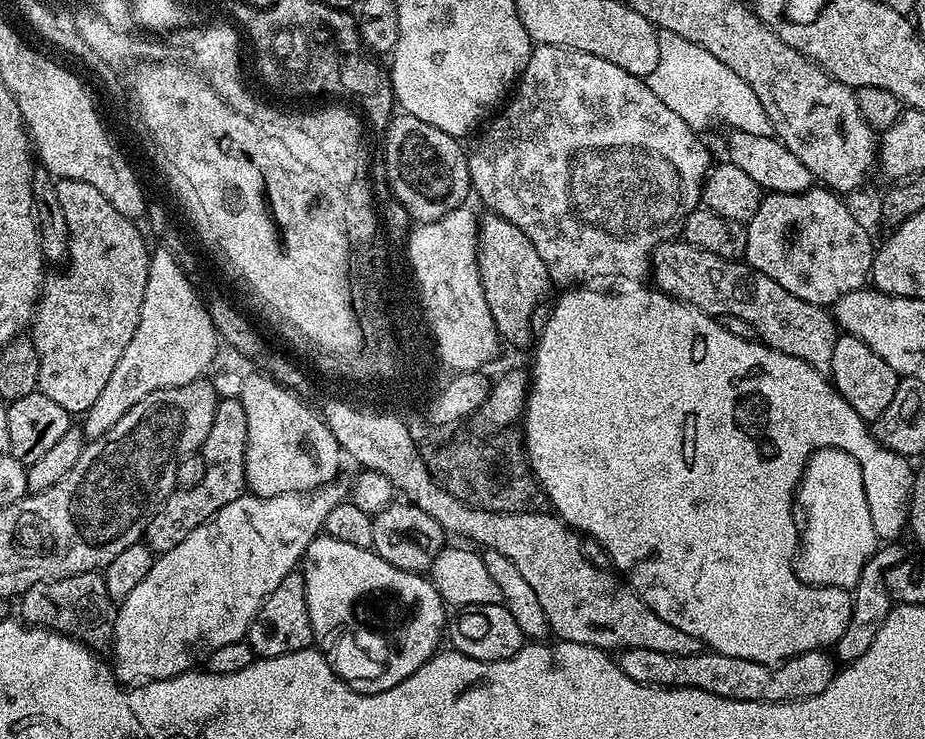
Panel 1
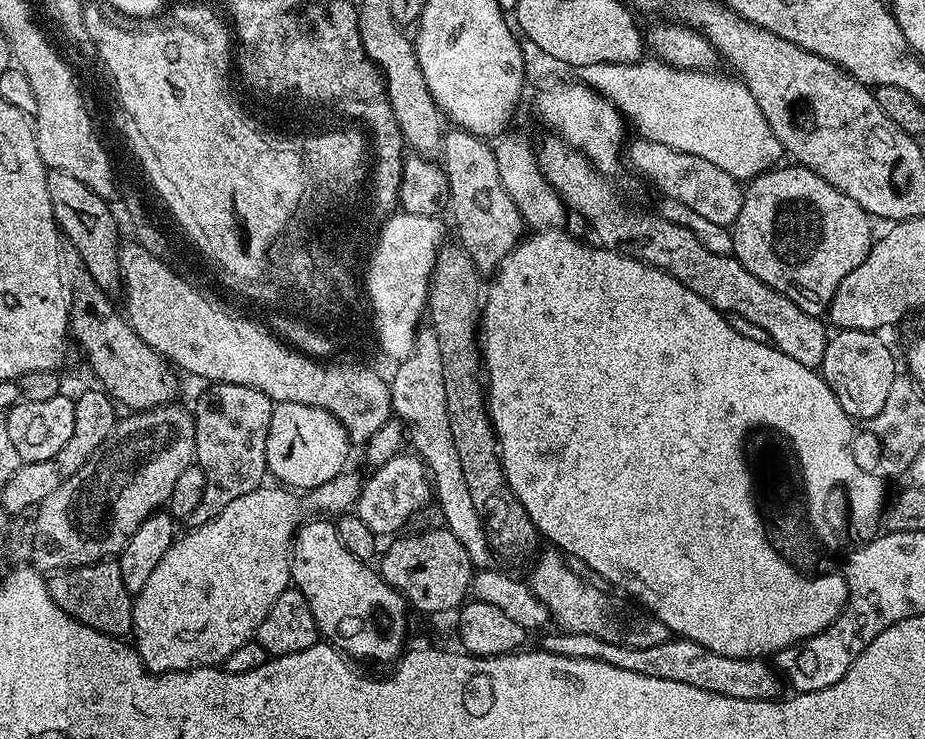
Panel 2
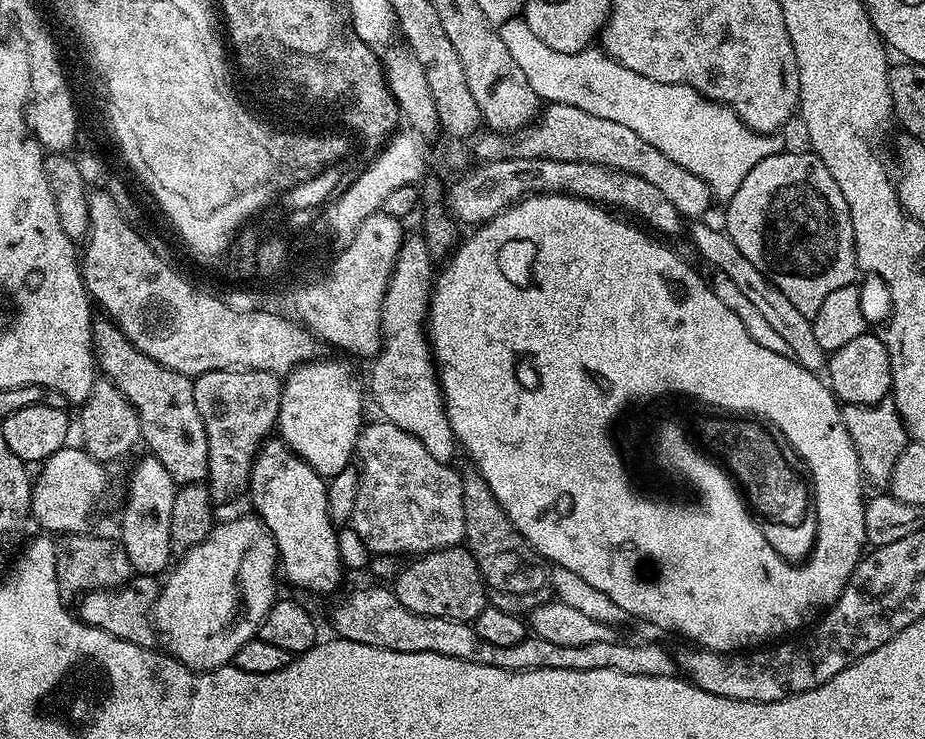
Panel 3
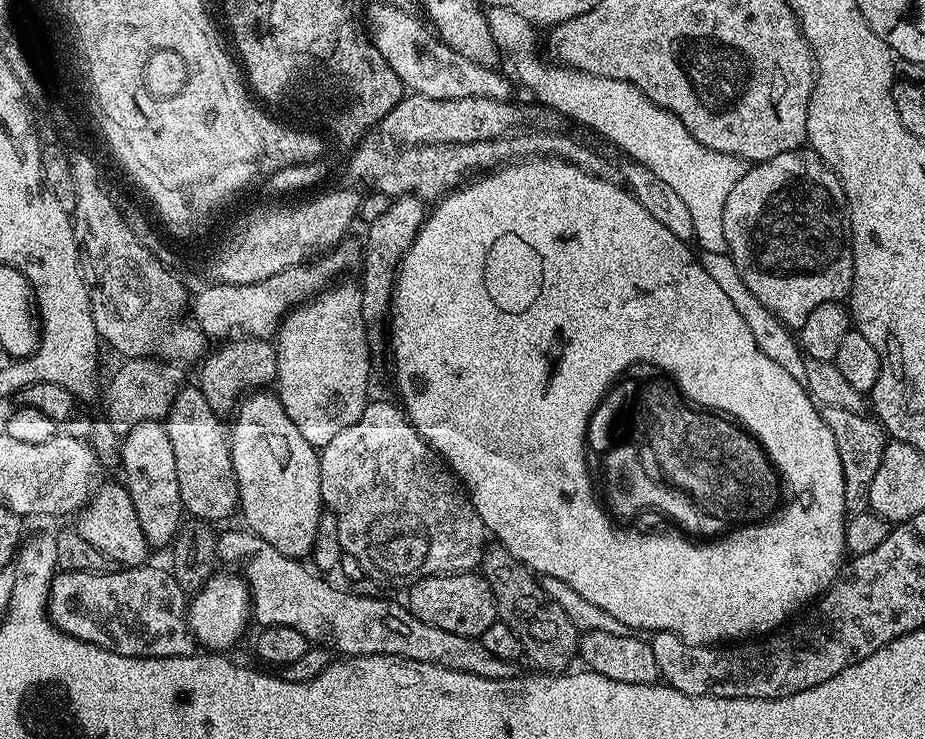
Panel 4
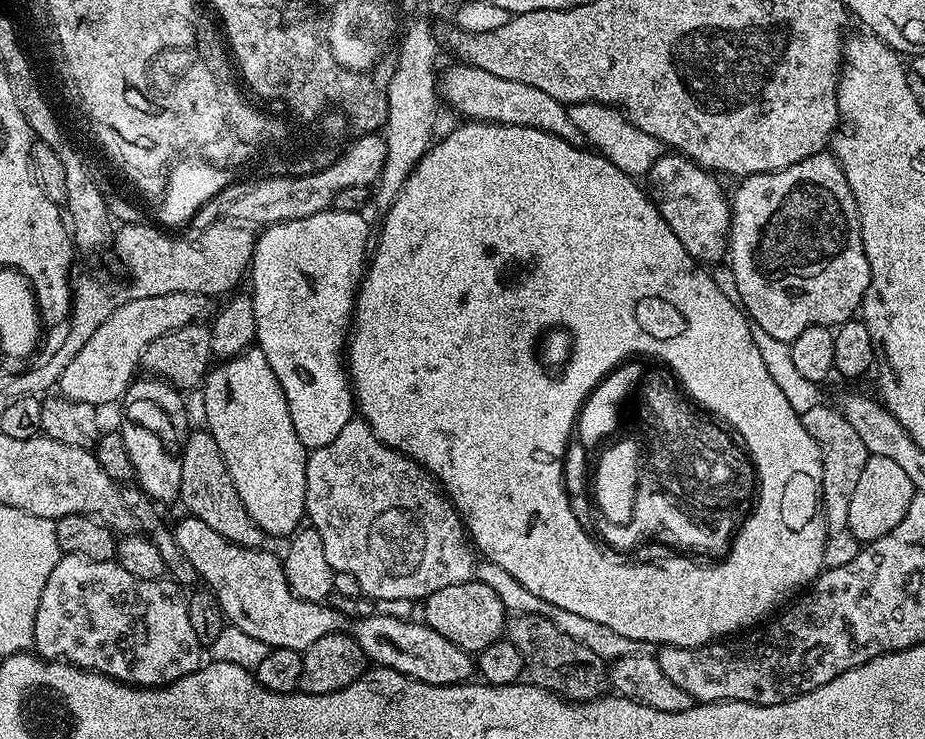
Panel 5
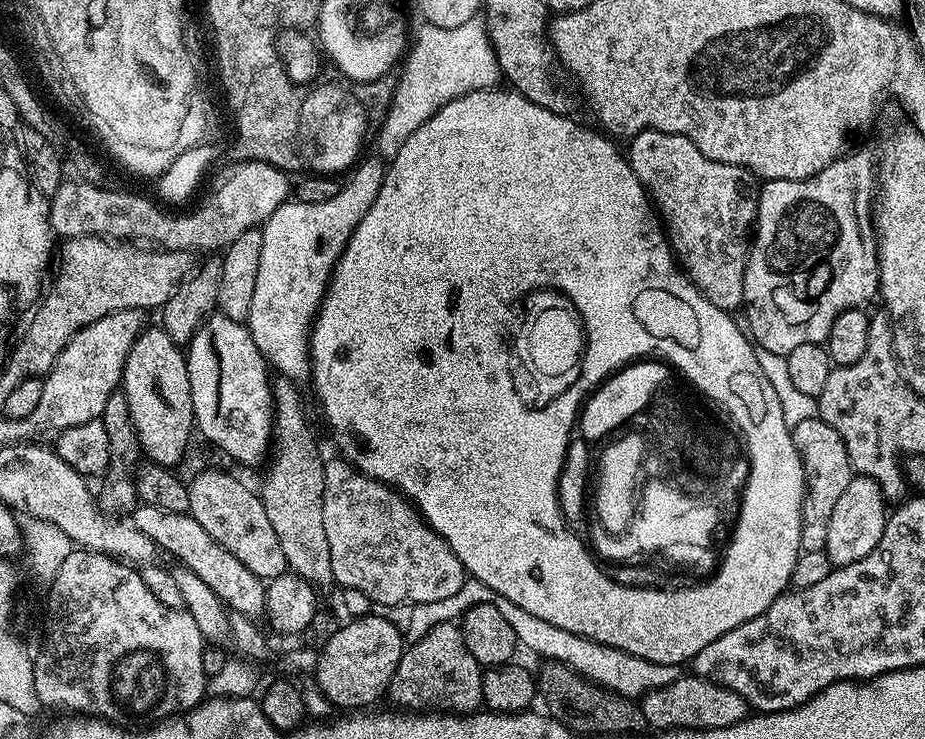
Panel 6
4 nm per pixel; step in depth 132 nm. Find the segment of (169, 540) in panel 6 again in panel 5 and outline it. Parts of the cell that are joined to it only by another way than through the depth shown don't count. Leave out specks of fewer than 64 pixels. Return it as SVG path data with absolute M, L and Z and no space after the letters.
M185 515L183 519L174 524L178 546L182 548L183 554L190 560L190 565L197 571L199 579L216 596L225 621L229 625L237 627L245 634L250 634L253 638L258 638L268 648L285 648L301 654L310 646L314 646L318 638L326 638L326 634L342 632L349 627L347 618L338 609L327 608L329 605L324 602L303 600L290 590L279 555L264 552L265 550L260 548L238 546L222 538L218 530L210 530L210 526L206 526L206 522L202 522L197 516Z

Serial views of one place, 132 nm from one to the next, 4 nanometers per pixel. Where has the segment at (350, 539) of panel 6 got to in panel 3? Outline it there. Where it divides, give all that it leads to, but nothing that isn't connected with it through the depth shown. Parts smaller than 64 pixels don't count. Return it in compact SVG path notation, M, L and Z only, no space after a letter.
M377 419L377 424L372 424L363 429L360 433L358 441L358 471L360 474L360 485L358 486L358 494L354 502L354 510L352 511L352 519L350 527L358 534L358 538L362 538L362 542L366 542L369 553L380 556L396 556L399 552L412 552L411 554L423 554L425 552L433 552L439 548L455 548L464 544L464 531L466 530L466 518L464 517L464 507L462 506L462 476L458 471L448 468L447 463L441 462L438 458L434 458L434 454L430 454L430 450L426 450L426 446L422 446L422 442L418 442L418 438L414 438L414 434L406 434L406 430L402 430L398 426L394 426L388 420Z

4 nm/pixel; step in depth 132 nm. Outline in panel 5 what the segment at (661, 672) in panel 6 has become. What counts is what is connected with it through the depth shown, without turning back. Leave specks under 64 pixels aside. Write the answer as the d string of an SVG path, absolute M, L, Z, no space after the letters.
M483 558L477 559L472 565L472 575L478 582L490 586L490 590L494 590L494 594L498 594L498 598L502 598L505 609L509 613L535 614L544 620L554 622L554 626L558 626L558 630L562 630L562 634L570 634L570 638L574 638L574 642L582 642L582 646L586 646L586 650L594 650L594 654L598 654L606 662L633 656L638 650L637 641L622 638L622 634L610 630L610 626L602 626L602 622L593 622L591 618L582 618L582 614L574 614L571 610L562 610L562 606L554 606L550 602L538 598L538 594L530 594L530 590L523 588L516 578L506 574L506 570L502 570L502 566L498 566L494 562Z

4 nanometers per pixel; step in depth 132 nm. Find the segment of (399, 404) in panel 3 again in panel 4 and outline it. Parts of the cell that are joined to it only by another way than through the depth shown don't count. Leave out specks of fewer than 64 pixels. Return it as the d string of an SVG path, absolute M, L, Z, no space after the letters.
M409 194L395 197L392 205L386 210L386 214L382 214L382 218L378 218L372 224L367 225L366 231L368 233L364 236L364 261L360 264L358 283L360 285L360 293L362 294L362 314L364 315L364 327L368 330L369 345L376 346L380 336L382 340L382 329L385 327L392 306L392 287L396 281L396 270L400 267L400 259L404 257L404 252L410 250L410 246L414 242L414 238L424 224L425 219L425 201Z

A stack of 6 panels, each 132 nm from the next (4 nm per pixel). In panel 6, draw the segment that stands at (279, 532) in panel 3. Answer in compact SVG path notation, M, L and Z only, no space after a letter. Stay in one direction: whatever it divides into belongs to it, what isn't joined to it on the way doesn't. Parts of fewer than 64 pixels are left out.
M213 314L208 317L206 323L197 330L192 336L192 341L186 346L186 359L188 361L188 373L190 374L190 394L192 395L192 405L194 406L195 427L213 444L216 448L221 448L226 455L232 460L237 460L240 464L260 464L265 463L266 457L272 448L272 380L270 373L270 365L264 358L264 353L258 350L258 346L254 346L254 338L248 333L247 323L231 320L219 314Z

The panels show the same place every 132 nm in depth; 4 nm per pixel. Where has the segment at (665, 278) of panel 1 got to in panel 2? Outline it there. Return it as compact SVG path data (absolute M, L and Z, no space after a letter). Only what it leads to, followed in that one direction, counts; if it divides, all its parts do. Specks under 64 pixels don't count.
M548 134L540 148L538 144L538 159L549 184L560 193L571 211L573 208L588 219L593 234L597 236L595 239L603 247L661 268L663 272L678 278L682 286L694 290L694 294L710 302L710 306L719 312L740 315L760 326L774 347L794 358L794 362L802 362L802 366L813 370L819 369L830 335L829 329L824 329L825 321L821 317L806 314L806 310L802 310L800 304L790 302L786 294L766 286L766 282L738 263L735 256L710 254L710 250L706 250L706 246L702 246L702 242L698 242L686 226L665 220L655 211L643 212L628 204L619 186L612 181L613 177L601 172L593 161L586 159L578 149L570 147L562 137Z

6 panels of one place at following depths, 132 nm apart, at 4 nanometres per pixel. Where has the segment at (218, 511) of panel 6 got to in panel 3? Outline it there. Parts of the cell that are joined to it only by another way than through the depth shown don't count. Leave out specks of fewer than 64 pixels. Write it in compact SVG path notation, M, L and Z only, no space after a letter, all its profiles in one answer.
M107 318L93 323L92 346L99 371L134 406L140 419L141 441L148 443L147 451L166 466L170 478L174 478L177 486L207 481L206 426L202 426L202 414L194 406L192 380L142 354Z

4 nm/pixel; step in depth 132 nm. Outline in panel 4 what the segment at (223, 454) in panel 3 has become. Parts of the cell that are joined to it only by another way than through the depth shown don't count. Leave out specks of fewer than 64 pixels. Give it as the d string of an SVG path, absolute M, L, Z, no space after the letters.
M233 338L221 343L216 353L205 355L199 361L201 394L210 402L210 410L217 414L231 413L245 394L264 390L276 378L276 346L272 340Z

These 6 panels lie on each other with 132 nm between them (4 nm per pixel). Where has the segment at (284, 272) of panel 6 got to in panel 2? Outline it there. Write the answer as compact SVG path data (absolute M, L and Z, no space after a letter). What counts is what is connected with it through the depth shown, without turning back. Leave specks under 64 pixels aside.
M276 404L266 434L266 462L269 473L292 490L307 490L330 482L349 467L348 431L334 414L305 404Z

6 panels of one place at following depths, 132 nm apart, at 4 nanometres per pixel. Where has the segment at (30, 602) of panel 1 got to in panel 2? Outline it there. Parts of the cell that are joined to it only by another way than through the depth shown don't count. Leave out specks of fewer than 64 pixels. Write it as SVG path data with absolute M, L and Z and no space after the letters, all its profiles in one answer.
M109 558L100 560L97 564L83 564L80 568L54 571L47 577L47 582L50 598L54 598L54 602L58 606L62 606L62 610L66 610L66 614L70 614L70 618L74 618L78 622L82 622L86 626L90 626L107 636L124 638L131 633L134 596L133 593L126 590L126 586L122 582L122 570L115 559Z

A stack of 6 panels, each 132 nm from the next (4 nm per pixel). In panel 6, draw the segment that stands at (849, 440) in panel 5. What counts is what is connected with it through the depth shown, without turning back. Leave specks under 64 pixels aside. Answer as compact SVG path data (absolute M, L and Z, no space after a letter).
M819 416L807 418L806 422L800 422L790 428L792 441L800 455L800 461L804 467L804 505L802 506L802 538L800 546L806 552L823 552L826 546L826 529L830 526L830 514L834 511L834 506L838 502L838 498L846 490L846 486L850 486L853 478L852 467L850 466L850 458L846 454L846 442L842 442L842 438L838 438L838 430L834 430L830 426L826 426L826 422Z

